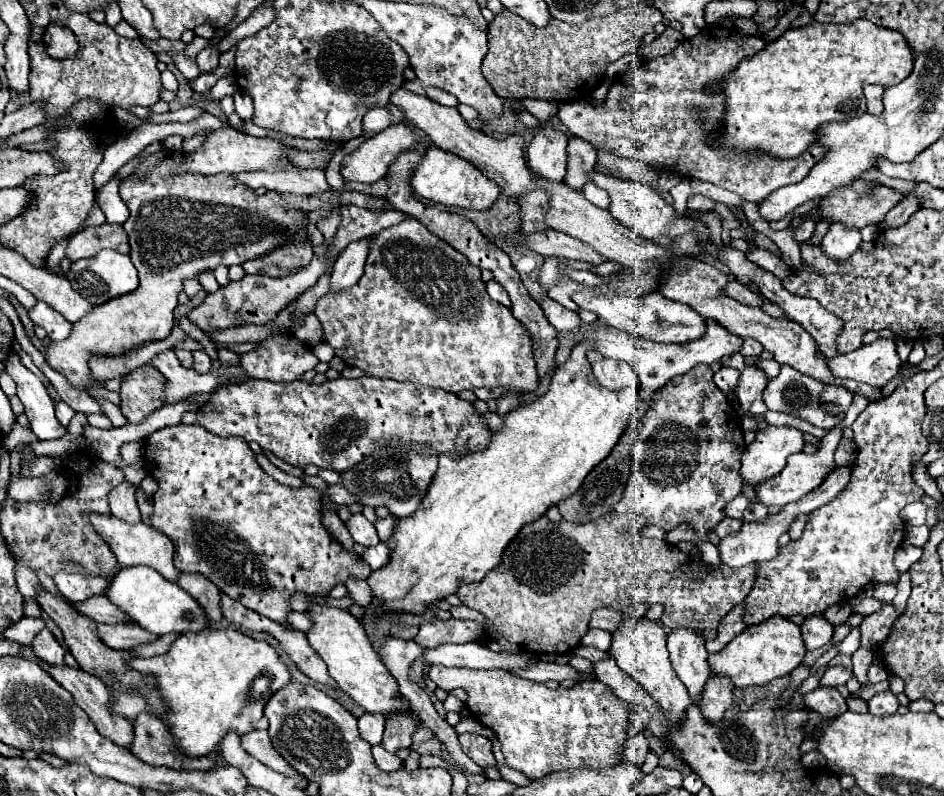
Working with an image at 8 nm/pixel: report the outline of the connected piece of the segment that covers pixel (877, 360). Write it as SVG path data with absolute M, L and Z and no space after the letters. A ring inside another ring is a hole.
M878 338L854 352L834 356L828 364L836 378L852 378L882 388L900 370L902 360L898 356L896 340Z

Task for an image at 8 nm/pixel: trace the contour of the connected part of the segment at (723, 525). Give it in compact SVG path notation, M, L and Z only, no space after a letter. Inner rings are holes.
M724 518L718 526L716 526L716 534L720 536L720 538L724 538L724 536L732 536L736 530L740 530L740 526L742 526L742 520L734 520L734 518Z

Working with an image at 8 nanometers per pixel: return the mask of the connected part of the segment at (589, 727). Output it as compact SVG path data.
M442 664L430 666L430 680L438 688L454 690L464 688L468 694L466 708L474 720L488 726L502 744L504 760L510 768L522 772L526 778L536 780L556 770L568 768L602 768L616 764L628 744L630 710L624 700L618 700L608 686L598 680L584 680L572 688L548 688L546 684L528 682L506 670L468 670L468 668L446 668Z

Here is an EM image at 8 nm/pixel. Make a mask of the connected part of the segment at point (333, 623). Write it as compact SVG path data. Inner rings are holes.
M314 604L308 614L314 622L314 626L306 632L308 642L322 656L330 676L336 680L342 692L346 692L358 706L364 708L364 712L370 714L390 716L392 712L410 712L410 702L402 696L396 678L380 662L364 626L348 610L322 608Z

